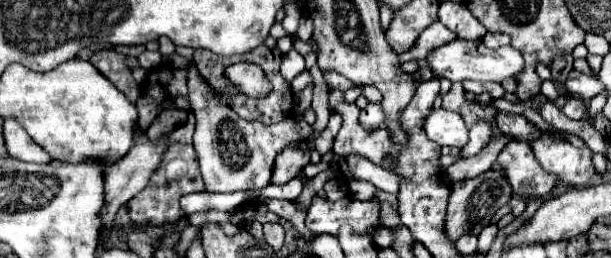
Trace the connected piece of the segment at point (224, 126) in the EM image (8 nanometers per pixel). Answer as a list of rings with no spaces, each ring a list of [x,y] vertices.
[[[189,65],[189,101],[193,105],[193,113],[197,117],[193,145],[201,165],[201,177],[205,181],[207,193],[233,193],[233,191],[249,191],[263,189],[269,185],[273,163],[277,153],[293,143],[307,139],[311,133],[311,125],[303,119],[301,113],[283,119],[283,123],[263,125],[241,119],[227,105],[215,99],[209,91],[207,81],[199,77],[195,65]]]

